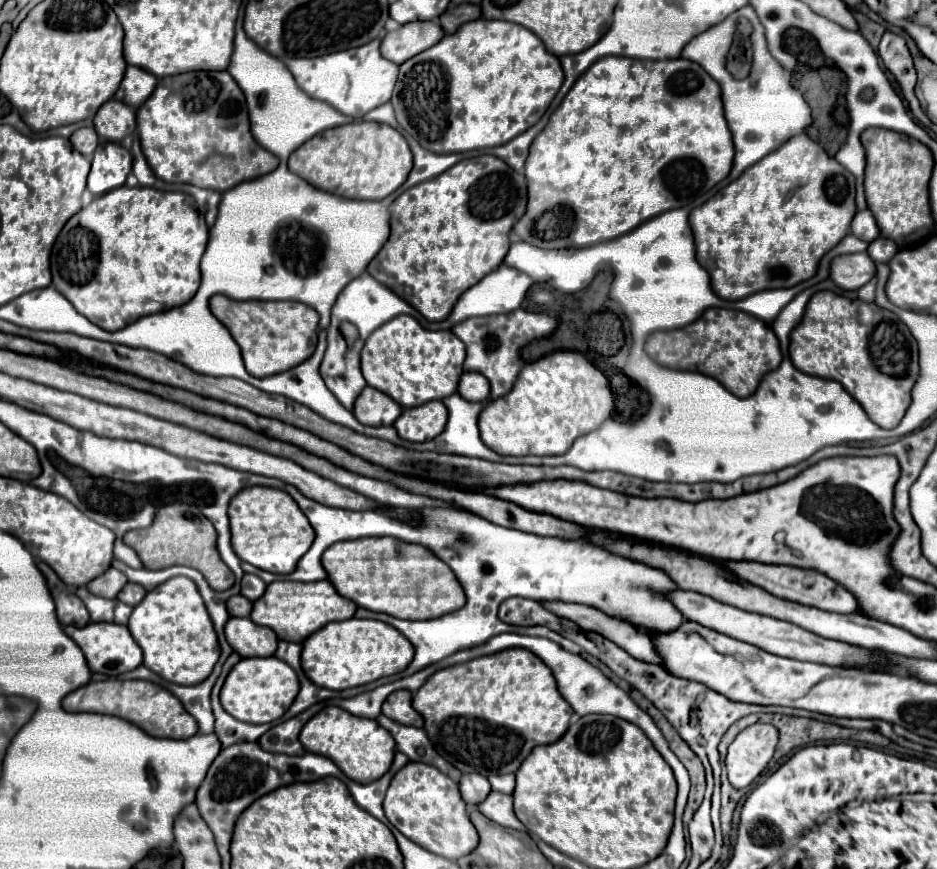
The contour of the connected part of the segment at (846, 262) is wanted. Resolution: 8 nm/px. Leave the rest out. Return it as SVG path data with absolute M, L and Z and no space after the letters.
M866 252L836 256L830 264L830 280L844 290L858 290L876 274L874 262Z

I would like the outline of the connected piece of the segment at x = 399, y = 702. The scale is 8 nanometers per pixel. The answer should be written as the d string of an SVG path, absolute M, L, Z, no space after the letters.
M396 690L392 692L384 706L382 706L382 714L386 714L388 718L392 718L398 724L406 724L406 726L418 726L422 728L422 716L412 708L412 692L410 690Z

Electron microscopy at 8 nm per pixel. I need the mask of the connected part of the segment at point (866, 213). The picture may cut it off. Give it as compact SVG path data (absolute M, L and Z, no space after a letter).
M860 210L854 214L854 218L850 222L850 234L854 234L856 238L860 238L864 242L872 242L874 238L878 238L878 226L876 226L870 210Z

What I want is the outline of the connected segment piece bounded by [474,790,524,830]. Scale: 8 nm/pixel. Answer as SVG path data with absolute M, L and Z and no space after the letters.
M490 792L488 798L474 806L478 812L482 812L486 818L490 818L492 822L504 826L504 828L514 828L514 830L524 830L522 822L516 818L514 808L512 808L512 796L502 794L502 792Z

